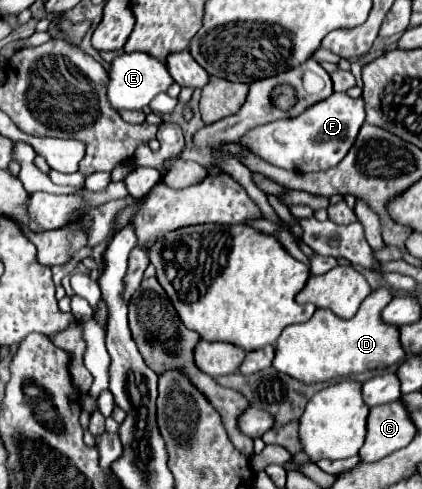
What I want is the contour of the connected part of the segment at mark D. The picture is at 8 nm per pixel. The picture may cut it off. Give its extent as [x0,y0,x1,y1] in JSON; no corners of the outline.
[274,286,406,384]

